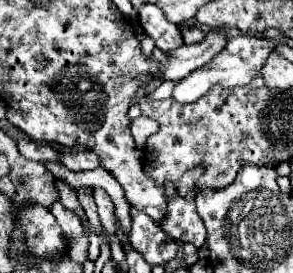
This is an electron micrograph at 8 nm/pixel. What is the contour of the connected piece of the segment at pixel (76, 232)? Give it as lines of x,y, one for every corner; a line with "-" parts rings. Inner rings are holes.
55,203
49,207
59,223
59,227
63,229
63,235
67,237
67,241
75,243
77,239
83,237
83,225
79,221
79,217
71,211
71,209
65,209
61,203

